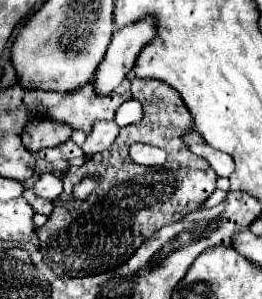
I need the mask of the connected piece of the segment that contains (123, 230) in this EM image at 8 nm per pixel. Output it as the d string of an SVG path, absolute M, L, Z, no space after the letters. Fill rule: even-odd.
M135 78L131 82L131 90L133 90L133 98L143 104L143 112L145 112L143 120L137 124L125 126L121 130L121 136L117 136L117 144L113 144L113 148L87 158L81 166L71 166L63 174L63 192L59 198L53 200L55 210L49 216L49 220L45 222L45 226L37 230L43 260L61 278L83 278L83 276L101 274L111 268L117 268L119 264L129 260L129 256L133 256L133 252L141 246L143 240L153 236L159 228L173 224L173 222L185 218L189 212L197 210L209 198L209 194L215 190L217 174L213 172L213 168L209 166L207 160L193 154L183 142L185 132L189 132L193 128L193 118L189 114L189 108L185 106L183 98L179 96L179 92L175 88L171 88L169 84L163 84L161 80L155 80L155 78L143 78L143 80ZM137 130L149 130L147 142L163 148L167 152L165 164L161 164L157 168L147 168L147 166L135 164L129 158L129 146L133 144L133 140L137 140ZM85 178L95 178L97 188L85 200L71 198L73 188Z

